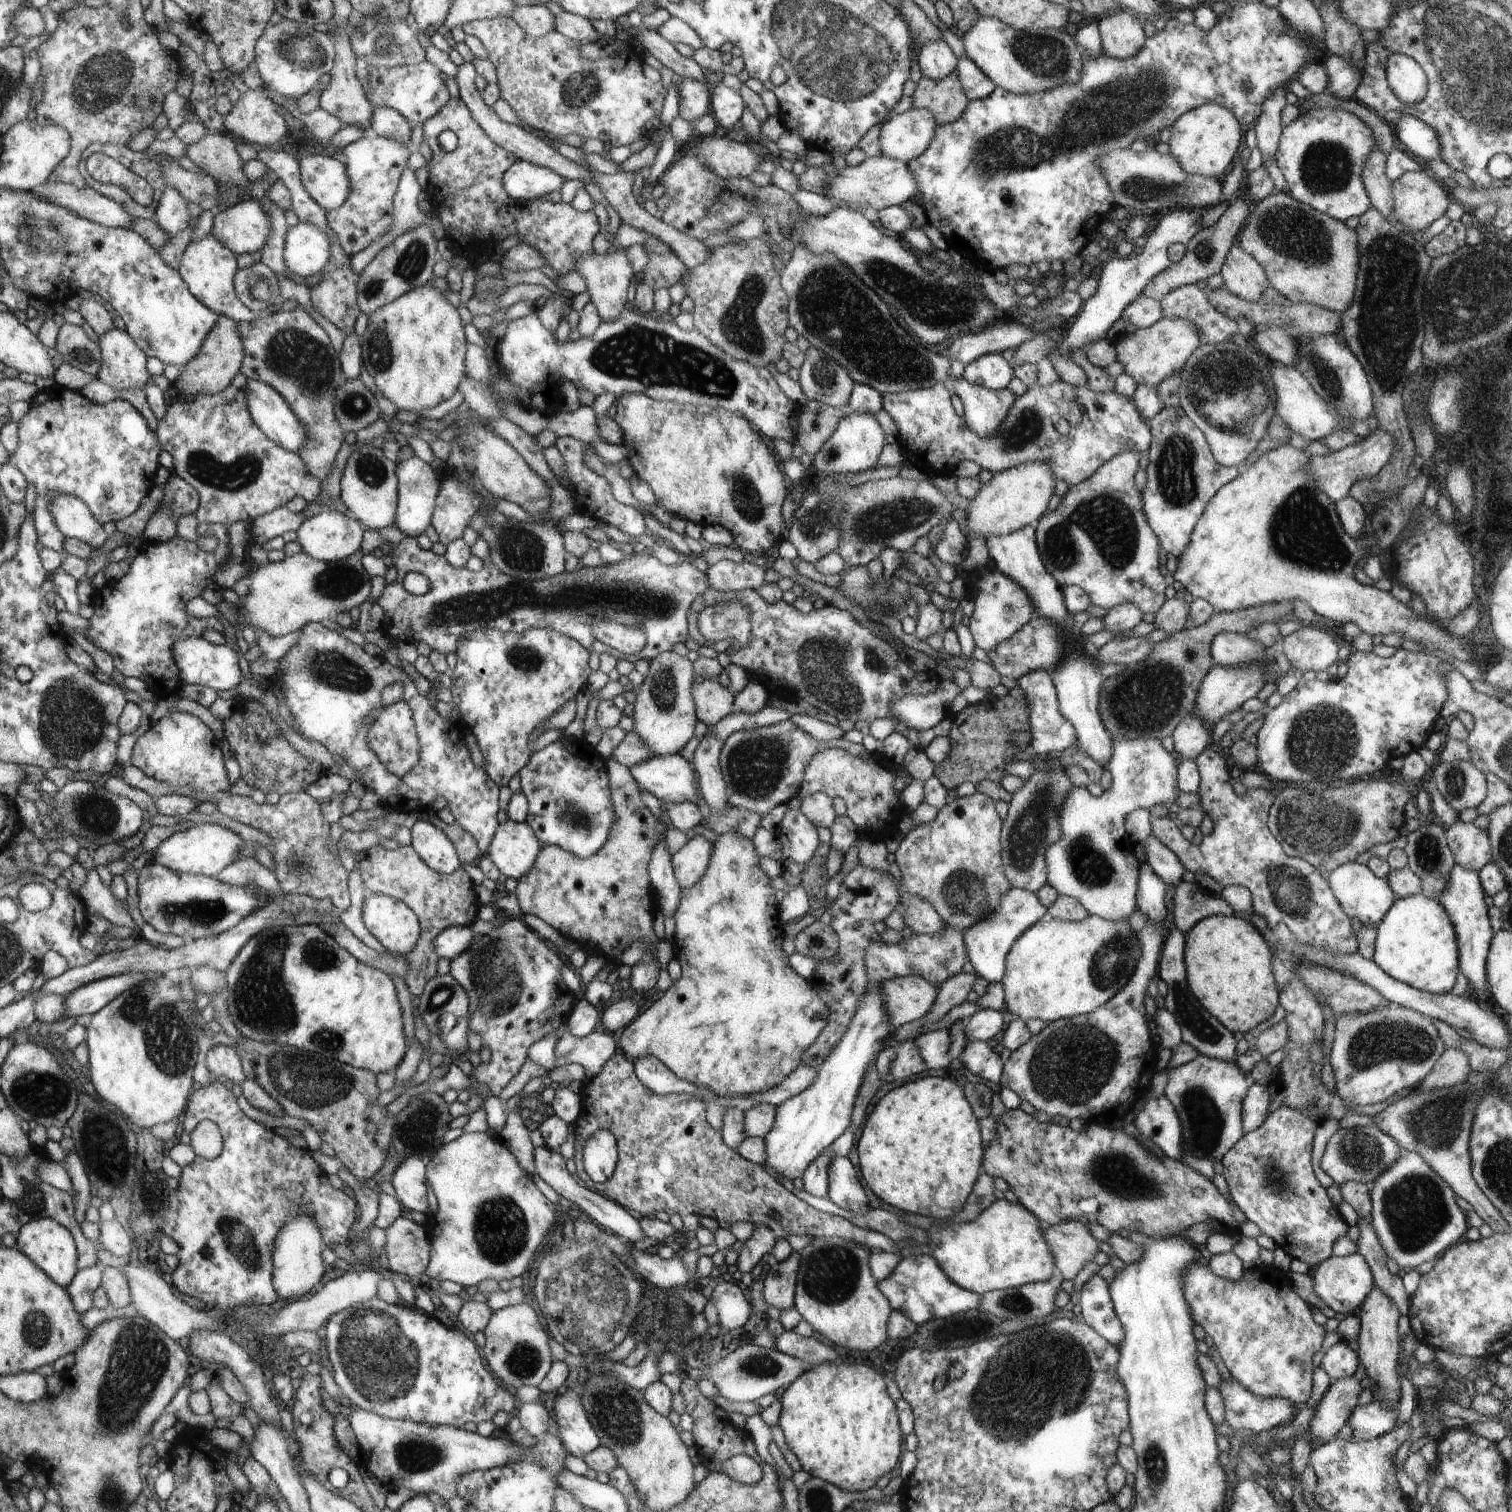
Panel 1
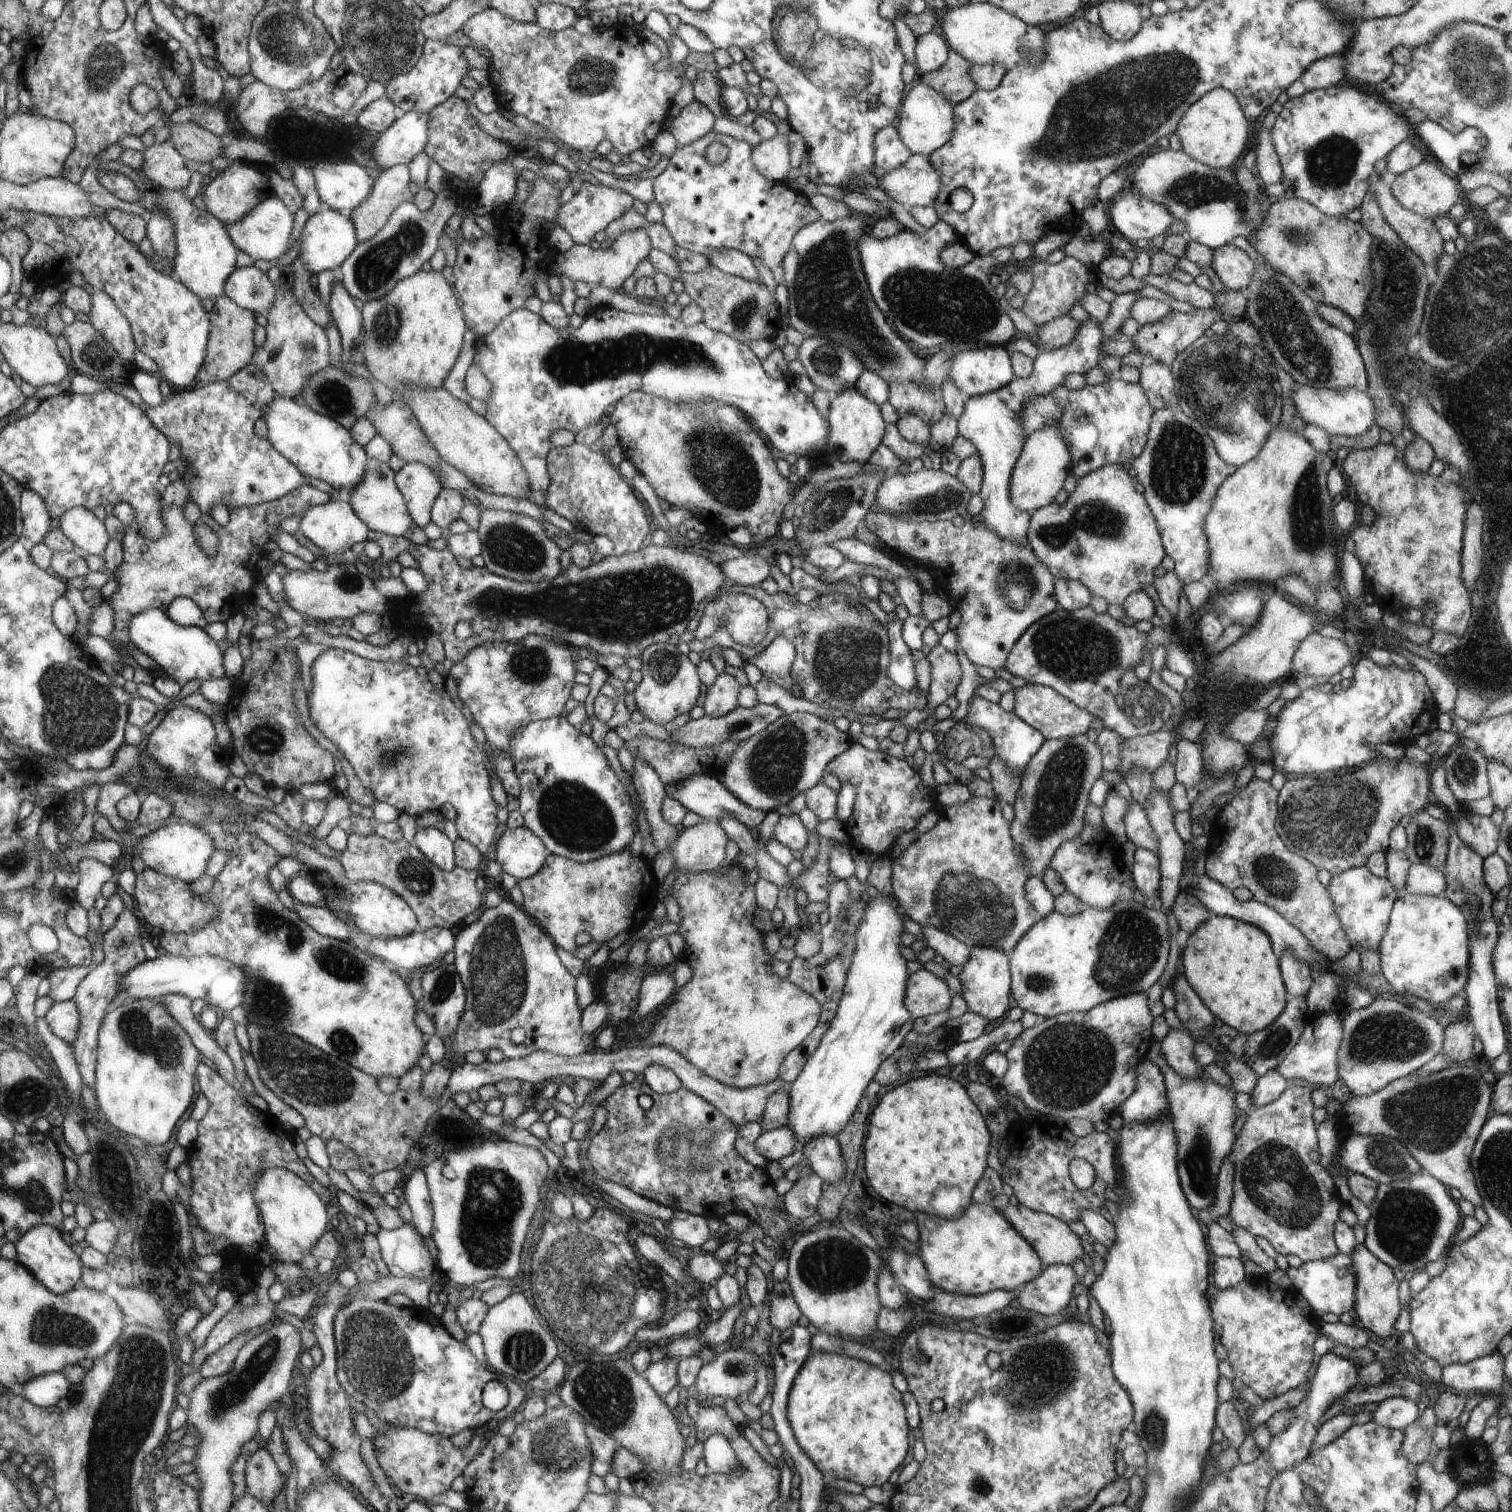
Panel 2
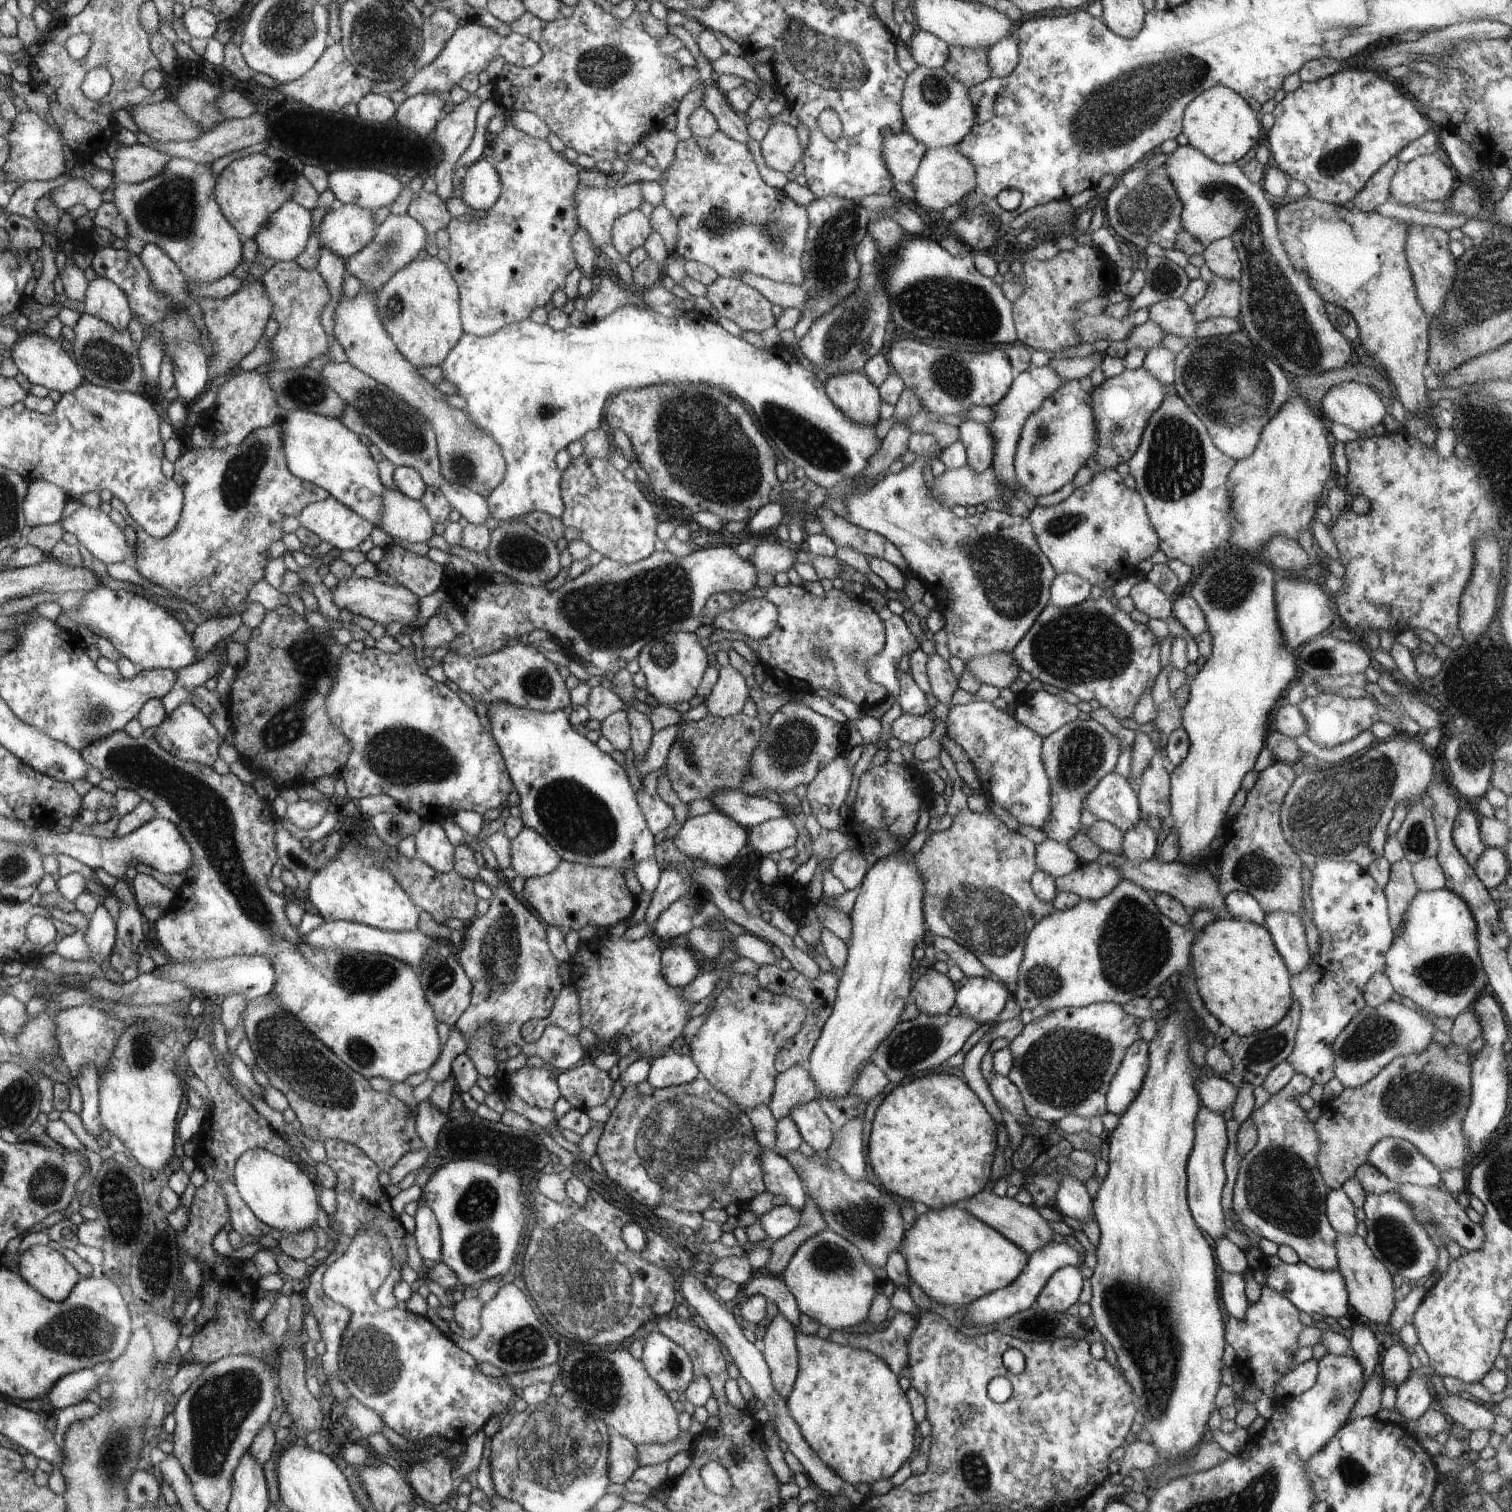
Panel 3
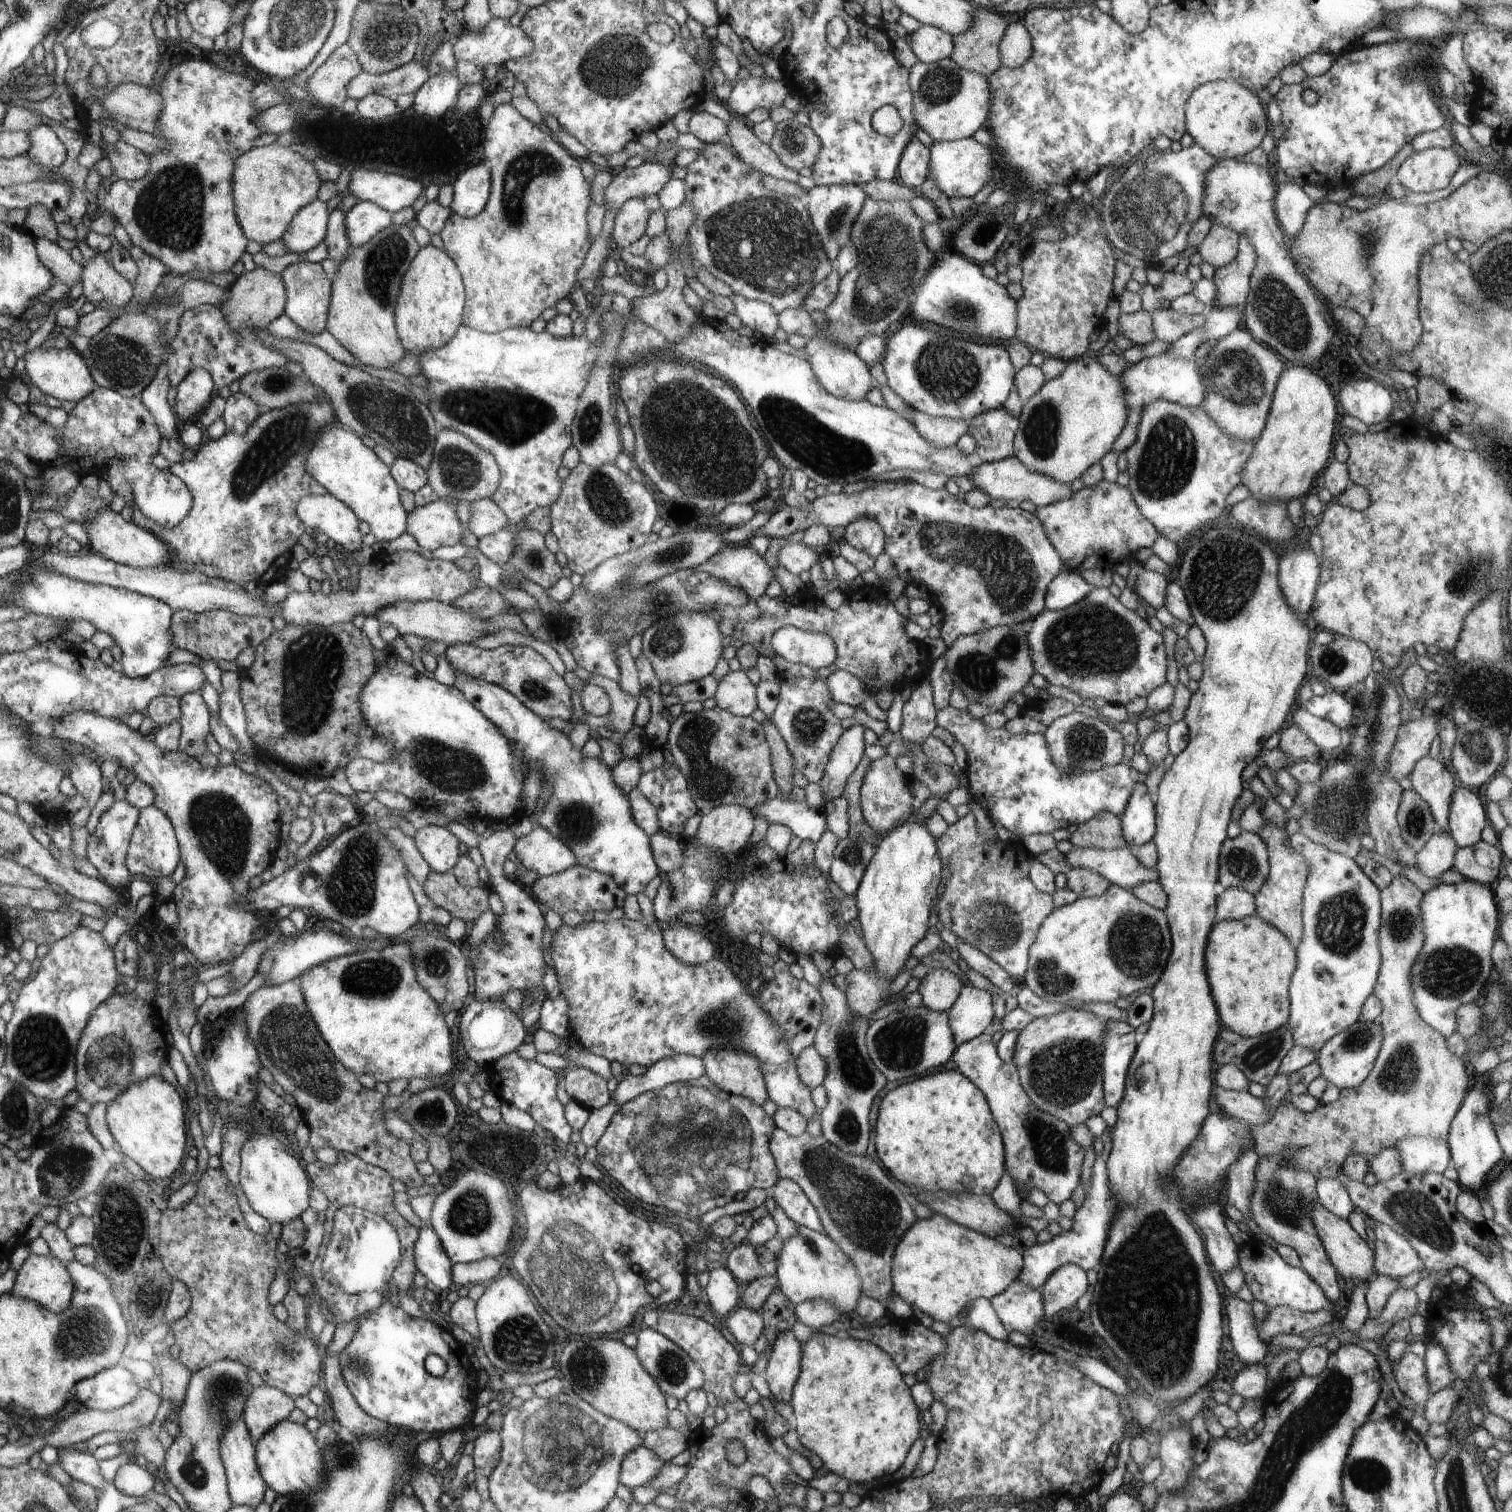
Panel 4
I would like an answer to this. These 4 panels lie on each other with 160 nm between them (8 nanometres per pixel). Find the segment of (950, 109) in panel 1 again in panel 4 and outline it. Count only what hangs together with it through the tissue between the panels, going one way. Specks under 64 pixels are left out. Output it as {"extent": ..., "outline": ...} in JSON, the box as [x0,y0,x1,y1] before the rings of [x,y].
{"extent":[949,7,1009,77],"outline":[[[977,7],[974,16],[972,26],[965,33],[953,37],[953,51],[949,57],[960,68],[983,77],[989,77],[1001,67],[999,42],[1004,36],[1009,23],[1004,19],[1003,15],[982,7]]]}

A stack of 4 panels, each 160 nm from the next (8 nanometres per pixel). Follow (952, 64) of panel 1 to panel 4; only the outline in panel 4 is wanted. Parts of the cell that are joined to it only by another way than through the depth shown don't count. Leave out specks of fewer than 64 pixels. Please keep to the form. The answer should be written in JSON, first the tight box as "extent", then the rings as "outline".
{"extent":[908,25,953,63],"outline":[[[921,25],[918,30],[911,33],[908,42],[921,63],[944,60],[953,51],[953,36],[930,25]]]}

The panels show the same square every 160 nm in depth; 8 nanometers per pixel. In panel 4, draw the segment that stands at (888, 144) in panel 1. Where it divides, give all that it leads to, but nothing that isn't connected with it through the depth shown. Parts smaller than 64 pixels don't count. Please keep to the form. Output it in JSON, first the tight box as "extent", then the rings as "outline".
{"extent":[911,57,991,141],"outline":[[[950,57],[935,63],[921,63],[911,67],[911,89],[914,94],[914,118],[917,128],[921,128],[938,141],[967,139],[985,126],[990,110],[991,90],[987,77],[960,68]]]}

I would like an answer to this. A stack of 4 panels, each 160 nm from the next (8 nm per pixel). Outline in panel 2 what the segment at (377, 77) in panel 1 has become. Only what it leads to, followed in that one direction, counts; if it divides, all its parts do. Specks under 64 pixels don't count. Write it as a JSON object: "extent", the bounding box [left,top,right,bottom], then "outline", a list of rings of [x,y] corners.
{"extent":[384,39,469,113],"outline":[[[425,39],[423,53],[416,64],[408,72],[384,83],[386,87],[384,96],[406,113],[408,111],[430,113],[436,106],[442,105],[447,98],[454,96],[467,70],[469,70],[468,63],[462,54],[462,48],[444,41]]]}

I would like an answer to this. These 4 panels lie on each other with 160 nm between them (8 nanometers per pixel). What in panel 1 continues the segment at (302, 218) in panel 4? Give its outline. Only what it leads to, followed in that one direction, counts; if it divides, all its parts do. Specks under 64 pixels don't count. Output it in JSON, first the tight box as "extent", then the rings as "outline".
{"extent":[211,200,271,254],"outline":[[[242,200],[214,213],[211,234],[236,254],[253,253],[266,246],[271,219],[260,200]]]}

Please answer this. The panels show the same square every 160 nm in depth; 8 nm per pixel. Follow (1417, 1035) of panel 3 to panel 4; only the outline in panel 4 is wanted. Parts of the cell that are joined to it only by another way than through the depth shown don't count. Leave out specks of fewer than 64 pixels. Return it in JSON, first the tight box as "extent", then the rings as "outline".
{"extent":[1317,1017,1383,1089],"outline":[[[1362,1017],[1352,1025],[1333,1036],[1317,1054],[1321,1075],[1340,1089],[1357,1087],[1370,1074],[1381,1051],[1383,1030],[1380,1020],[1366,1022]]]}

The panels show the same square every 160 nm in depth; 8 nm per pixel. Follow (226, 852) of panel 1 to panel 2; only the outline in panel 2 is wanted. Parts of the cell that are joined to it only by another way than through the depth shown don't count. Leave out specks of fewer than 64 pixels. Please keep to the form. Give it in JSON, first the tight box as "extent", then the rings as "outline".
{"extent":[140,822,216,883],"outline":[[[192,822],[174,823],[140,838],[140,858],[149,869],[187,883],[193,883],[205,874],[206,866],[216,850],[215,841],[208,831]]]}

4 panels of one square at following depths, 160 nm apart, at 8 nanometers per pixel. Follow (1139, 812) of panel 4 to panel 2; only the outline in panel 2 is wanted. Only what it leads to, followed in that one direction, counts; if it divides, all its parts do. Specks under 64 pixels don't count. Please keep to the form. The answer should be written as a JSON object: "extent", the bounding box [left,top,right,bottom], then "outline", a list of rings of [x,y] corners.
{"extent":[1131,847,1161,903],"outline":[[[1137,847],[1131,876],[1136,888],[1140,890],[1148,903],[1158,898],[1161,891],[1161,872],[1159,858],[1156,853]]]}

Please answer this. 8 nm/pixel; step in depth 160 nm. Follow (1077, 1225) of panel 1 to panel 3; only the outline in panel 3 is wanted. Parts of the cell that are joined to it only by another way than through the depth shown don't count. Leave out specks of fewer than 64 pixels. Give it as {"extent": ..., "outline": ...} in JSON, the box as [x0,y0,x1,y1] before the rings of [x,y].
{"extent":[965,1188,1055,1255],"outline":[[[986,1188],[969,1198],[965,1207],[969,1210],[969,1213],[972,1213],[977,1219],[985,1222],[993,1229],[998,1230],[1009,1241],[1024,1250],[1027,1255],[1040,1250],[1053,1241],[1055,1232],[1050,1223],[1038,1213],[1038,1210],[1032,1207],[1032,1204],[1025,1205],[1016,1201],[1014,1197],[999,1197],[990,1188]]]}

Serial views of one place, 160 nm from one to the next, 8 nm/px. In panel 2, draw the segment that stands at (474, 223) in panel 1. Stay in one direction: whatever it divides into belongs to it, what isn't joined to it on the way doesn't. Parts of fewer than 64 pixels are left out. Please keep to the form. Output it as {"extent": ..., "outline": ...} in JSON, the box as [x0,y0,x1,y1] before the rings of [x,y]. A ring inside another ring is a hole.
{"extent":[423,96,634,245],"outline":[[[452,96],[442,105],[436,106],[428,113],[430,119],[429,141],[423,150],[432,161],[437,162],[447,174],[446,187],[450,186],[453,178],[459,178],[461,184],[466,185],[466,192],[459,195],[473,197],[473,192],[482,182],[487,170],[500,160],[513,155],[516,150],[511,144],[490,136],[476,122],[470,114],[469,106],[464,99]],[[586,181],[577,185],[575,195],[560,208],[558,224],[566,232],[569,232],[576,245],[588,245],[596,232],[605,230],[608,224],[632,207],[634,199],[633,196],[620,190],[620,188],[615,189],[602,184],[595,186]]]}

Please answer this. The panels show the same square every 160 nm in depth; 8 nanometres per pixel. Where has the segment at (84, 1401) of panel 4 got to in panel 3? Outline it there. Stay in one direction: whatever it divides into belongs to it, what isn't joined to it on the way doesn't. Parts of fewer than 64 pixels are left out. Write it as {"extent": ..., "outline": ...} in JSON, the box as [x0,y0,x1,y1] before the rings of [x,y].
{"extent":[44,1369,98,1410],"outline":[[[82,1369],[64,1376],[56,1382],[51,1392],[44,1396],[48,1404],[52,1404],[54,1410],[60,1410],[83,1402],[90,1390],[98,1386],[98,1376],[92,1369]]]}

